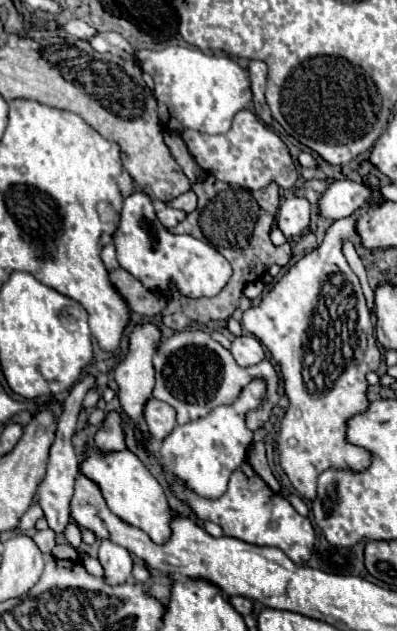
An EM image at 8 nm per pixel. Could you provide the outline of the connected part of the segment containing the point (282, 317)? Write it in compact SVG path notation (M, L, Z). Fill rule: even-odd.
M357 215L335 221L323 243L291 265L257 307L243 313L243 327L271 351L273 359L281 367L291 407L287 409L281 421L279 437L275 439L279 447L279 463L297 493L307 501L313 501L317 495L317 477L321 471L329 467L363 471L371 463L371 451L347 441L347 421L367 411L365 375L379 367L379 349L375 345L371 313L367 309L361 283L341 251L341 239L355 235L355 219ZM367 347L371 347L371 361L365 361Z

